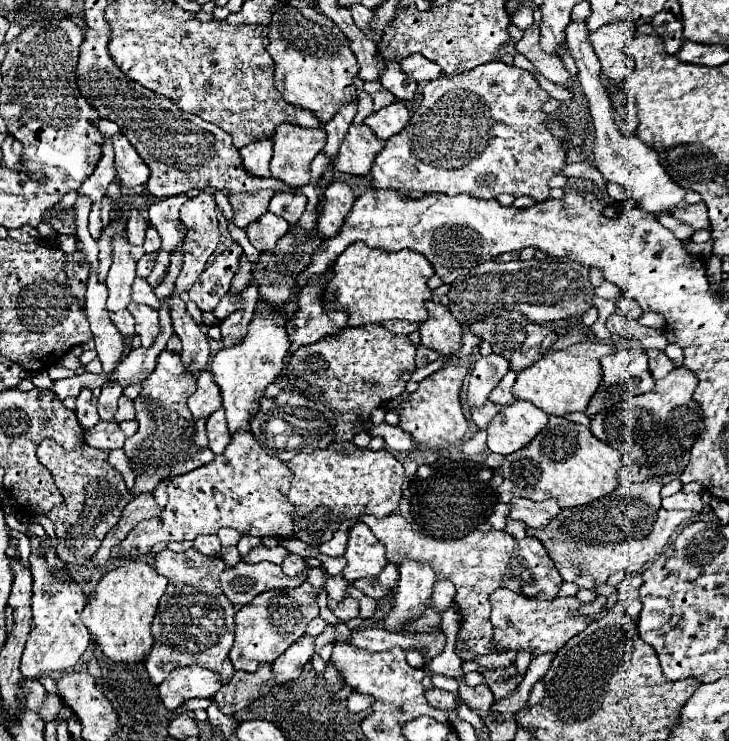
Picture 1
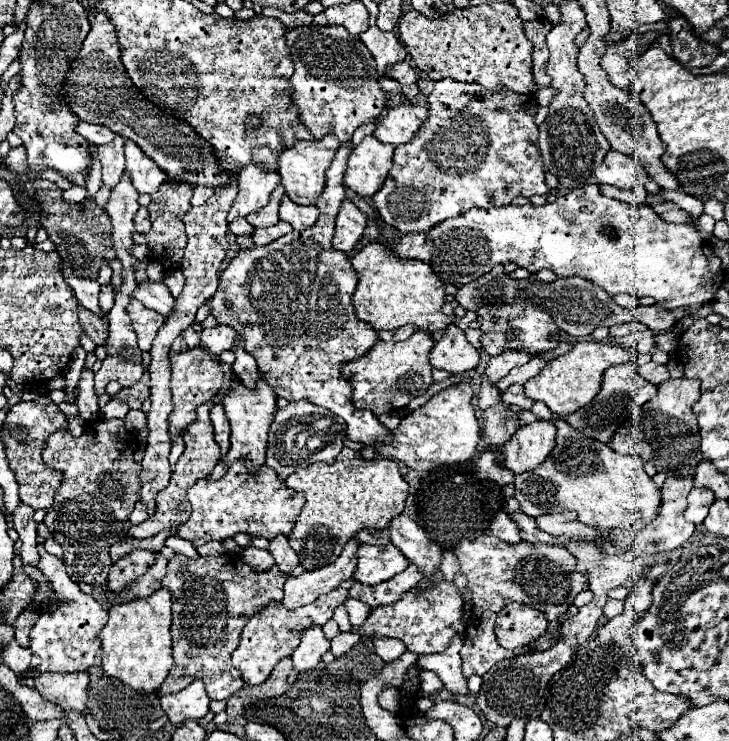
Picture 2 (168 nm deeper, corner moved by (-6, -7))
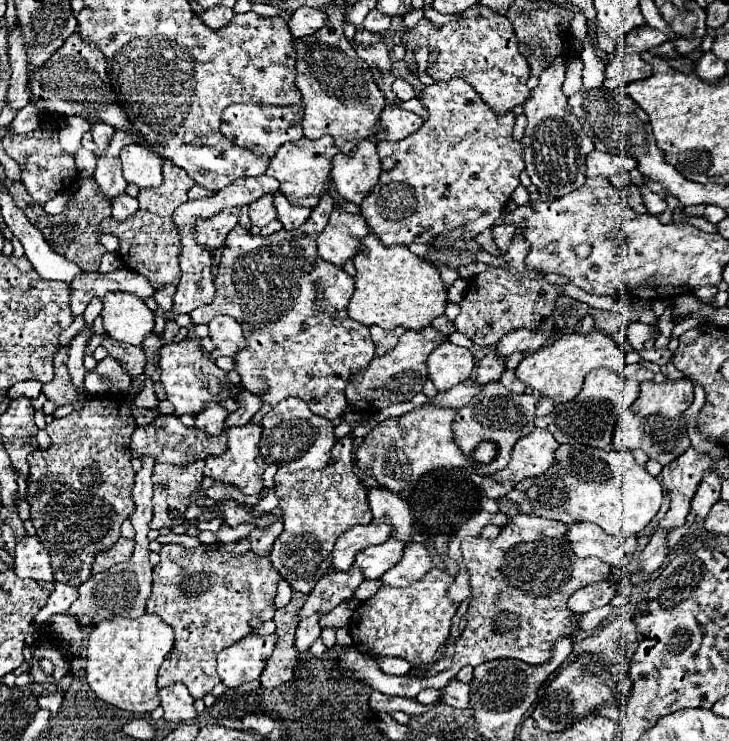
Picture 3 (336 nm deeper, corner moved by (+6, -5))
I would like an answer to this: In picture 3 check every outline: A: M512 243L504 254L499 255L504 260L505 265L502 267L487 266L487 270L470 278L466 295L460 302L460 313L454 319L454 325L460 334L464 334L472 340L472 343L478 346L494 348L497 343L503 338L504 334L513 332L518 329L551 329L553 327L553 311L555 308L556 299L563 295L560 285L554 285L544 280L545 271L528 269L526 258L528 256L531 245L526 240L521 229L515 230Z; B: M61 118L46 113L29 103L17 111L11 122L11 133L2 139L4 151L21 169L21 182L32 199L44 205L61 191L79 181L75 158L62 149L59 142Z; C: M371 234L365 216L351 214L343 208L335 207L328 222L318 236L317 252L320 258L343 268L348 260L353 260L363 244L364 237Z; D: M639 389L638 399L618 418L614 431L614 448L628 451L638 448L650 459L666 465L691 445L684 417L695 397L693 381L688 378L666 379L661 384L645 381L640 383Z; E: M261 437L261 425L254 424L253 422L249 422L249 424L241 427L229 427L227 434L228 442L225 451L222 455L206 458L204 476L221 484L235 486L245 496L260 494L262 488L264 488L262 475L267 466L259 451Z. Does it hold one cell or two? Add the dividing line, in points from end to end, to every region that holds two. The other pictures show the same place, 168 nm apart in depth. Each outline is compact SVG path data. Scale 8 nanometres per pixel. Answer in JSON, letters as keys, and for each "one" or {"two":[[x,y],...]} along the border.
{"A":"one","B":{"two":[[41,113],[39,121],[33,129],[21,133],[11,133]]},"C":"one","D":"one","E":"one"}

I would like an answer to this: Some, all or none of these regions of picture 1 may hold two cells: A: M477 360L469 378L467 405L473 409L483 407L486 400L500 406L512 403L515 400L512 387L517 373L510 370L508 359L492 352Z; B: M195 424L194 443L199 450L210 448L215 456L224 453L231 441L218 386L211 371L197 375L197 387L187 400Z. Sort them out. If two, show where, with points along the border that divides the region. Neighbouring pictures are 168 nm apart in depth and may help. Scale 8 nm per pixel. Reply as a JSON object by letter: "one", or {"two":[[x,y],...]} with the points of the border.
{"A":{"two":[[509,369],[491,389],[488,395],[489,399]]},"B":{"two":[[221,408],[216,409],[205,421],[205,432],[209,447]]}}

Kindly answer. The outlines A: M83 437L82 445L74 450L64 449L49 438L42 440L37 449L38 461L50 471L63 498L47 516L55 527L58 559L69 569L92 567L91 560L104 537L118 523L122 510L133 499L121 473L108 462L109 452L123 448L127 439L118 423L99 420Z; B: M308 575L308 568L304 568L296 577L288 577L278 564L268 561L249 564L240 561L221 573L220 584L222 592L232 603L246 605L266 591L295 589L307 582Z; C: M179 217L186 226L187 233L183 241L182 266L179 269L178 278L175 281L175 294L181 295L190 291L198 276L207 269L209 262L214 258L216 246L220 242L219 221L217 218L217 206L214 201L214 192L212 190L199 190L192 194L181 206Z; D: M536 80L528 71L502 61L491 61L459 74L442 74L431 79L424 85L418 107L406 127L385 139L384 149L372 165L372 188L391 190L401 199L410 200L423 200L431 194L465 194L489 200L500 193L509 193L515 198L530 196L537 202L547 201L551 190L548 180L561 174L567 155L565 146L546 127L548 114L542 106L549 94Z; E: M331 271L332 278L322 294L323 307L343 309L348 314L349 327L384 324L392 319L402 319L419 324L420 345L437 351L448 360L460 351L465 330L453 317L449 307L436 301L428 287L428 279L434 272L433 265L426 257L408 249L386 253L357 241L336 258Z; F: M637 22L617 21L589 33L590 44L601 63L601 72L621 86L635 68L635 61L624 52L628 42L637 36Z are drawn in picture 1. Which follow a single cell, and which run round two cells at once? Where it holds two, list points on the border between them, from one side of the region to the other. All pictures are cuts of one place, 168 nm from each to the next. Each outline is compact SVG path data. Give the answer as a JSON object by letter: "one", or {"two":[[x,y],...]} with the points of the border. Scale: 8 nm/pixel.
{"A":{"two":[[84,442],[97,448],[109,451]]},"B":"one","C":"one","D":"one","E":{"two":[[434,299],[428,300],[424,304],[427,318],[419,324]]},"F":"one"}

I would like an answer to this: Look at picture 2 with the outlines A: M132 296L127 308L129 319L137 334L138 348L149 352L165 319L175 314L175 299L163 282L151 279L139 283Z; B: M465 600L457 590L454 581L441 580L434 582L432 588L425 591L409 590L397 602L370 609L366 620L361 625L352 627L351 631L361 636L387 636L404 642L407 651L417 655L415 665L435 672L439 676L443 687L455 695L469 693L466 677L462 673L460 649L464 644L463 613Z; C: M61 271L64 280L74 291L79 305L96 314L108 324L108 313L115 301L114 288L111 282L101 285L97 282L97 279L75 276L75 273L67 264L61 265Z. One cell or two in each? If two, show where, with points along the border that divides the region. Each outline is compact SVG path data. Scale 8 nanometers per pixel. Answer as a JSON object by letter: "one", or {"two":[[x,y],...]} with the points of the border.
{"A":{"two":[[133,299],[139,300],[165,318]]},"B":{"two":[[462,633],[458,632],[441,651],[427,654],[421,652],[417,655]]},"C":{"two":[[101,285],[98,293],[98,303],[100,308],[107,313]]}}

